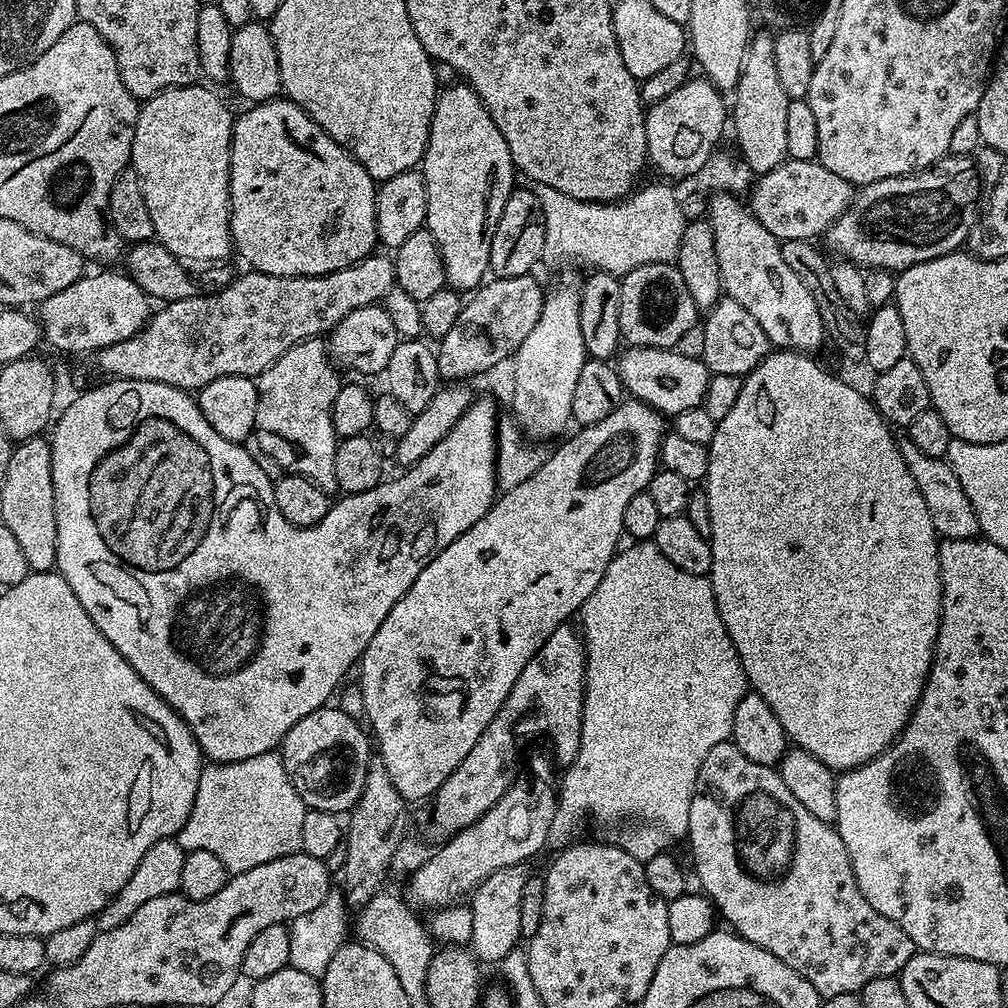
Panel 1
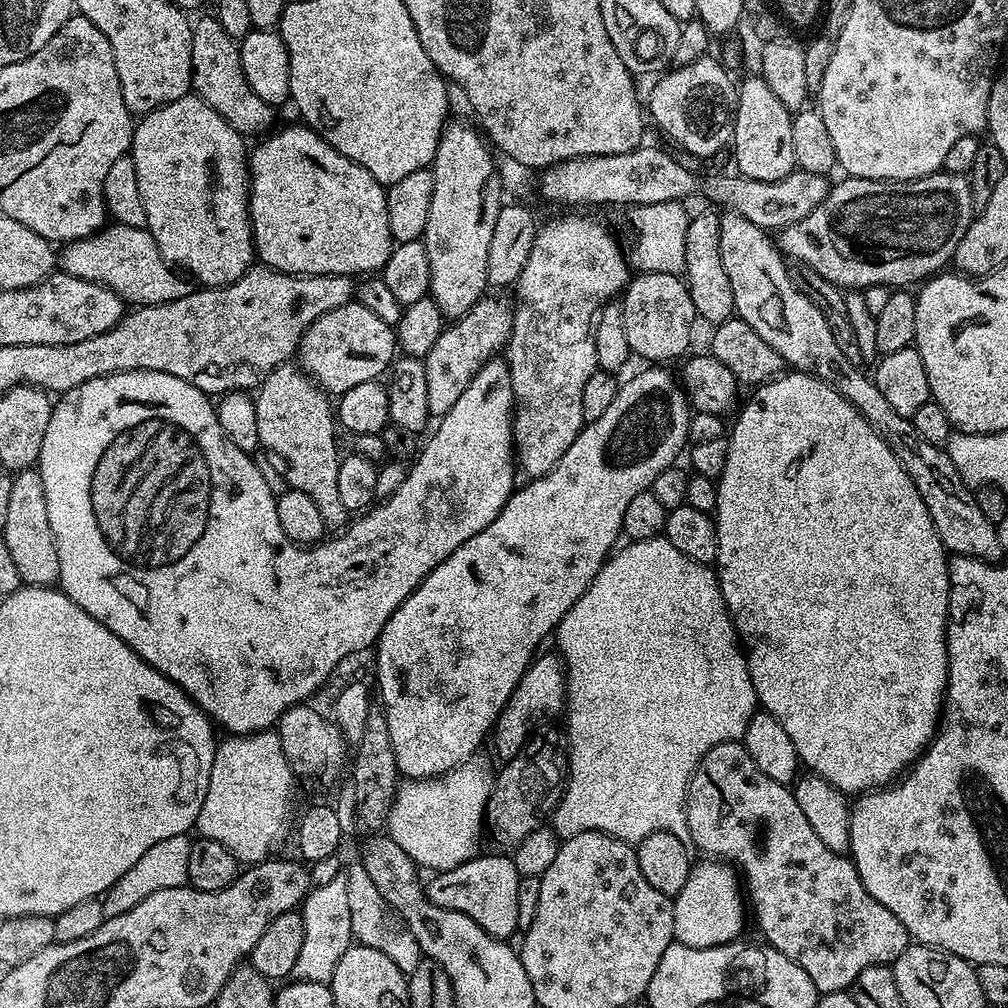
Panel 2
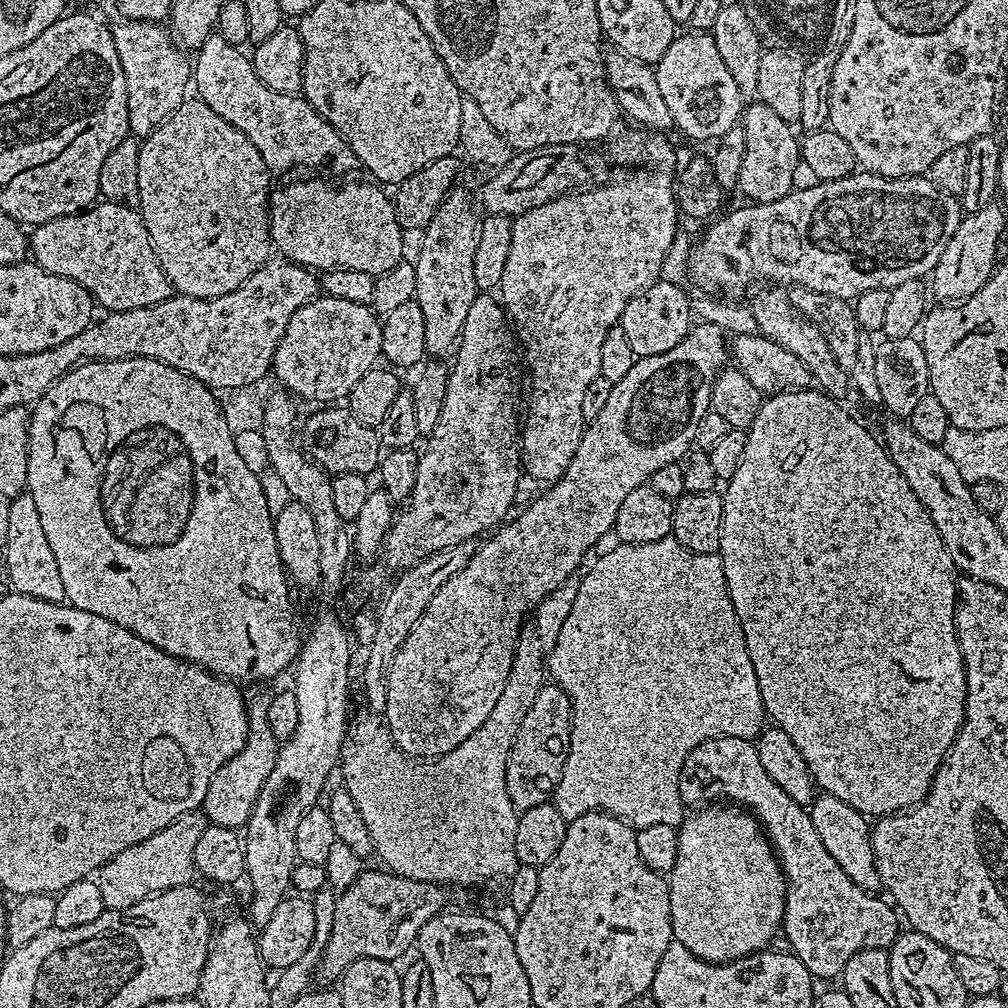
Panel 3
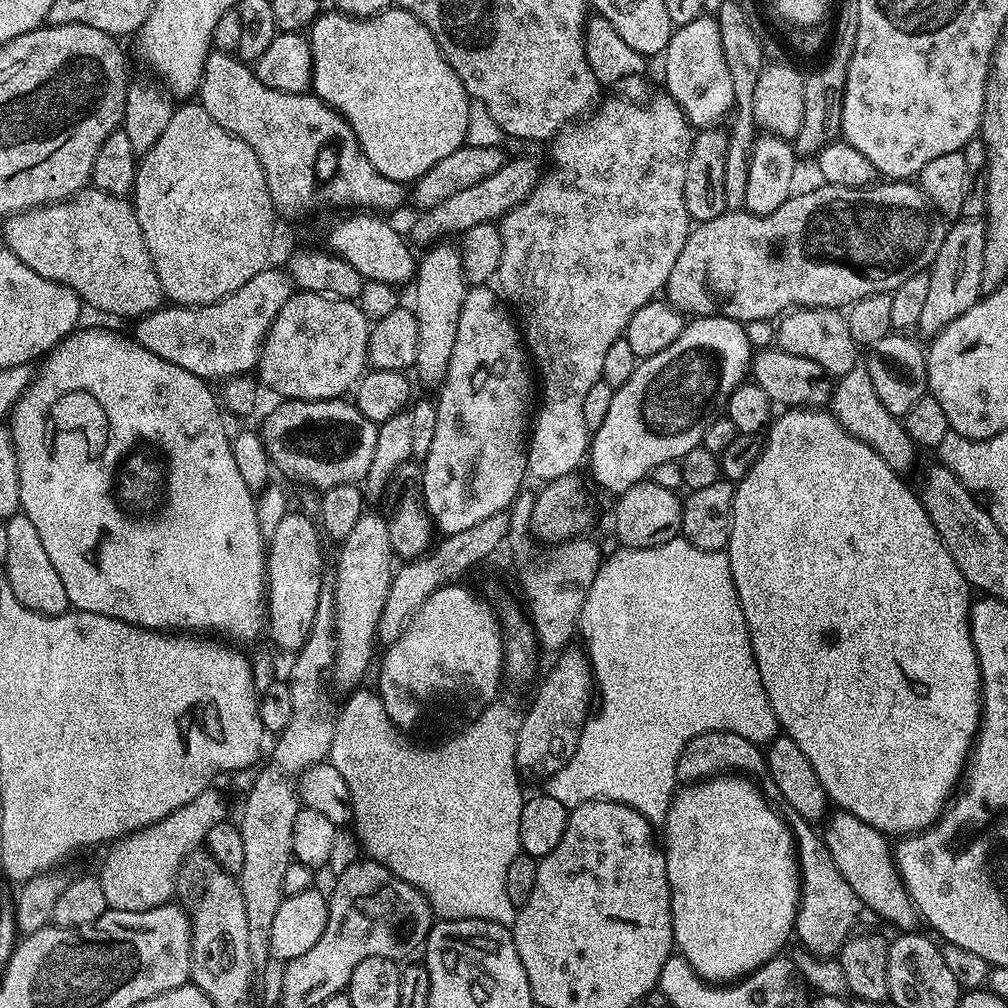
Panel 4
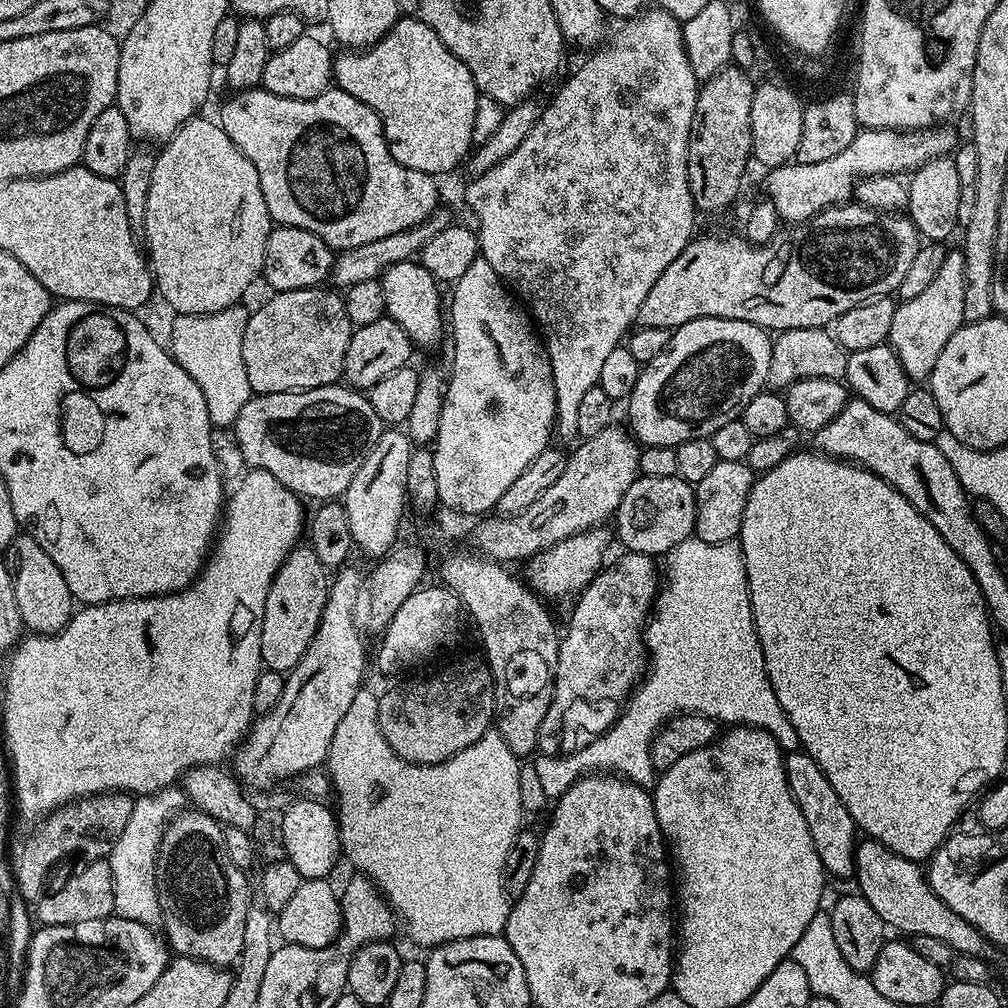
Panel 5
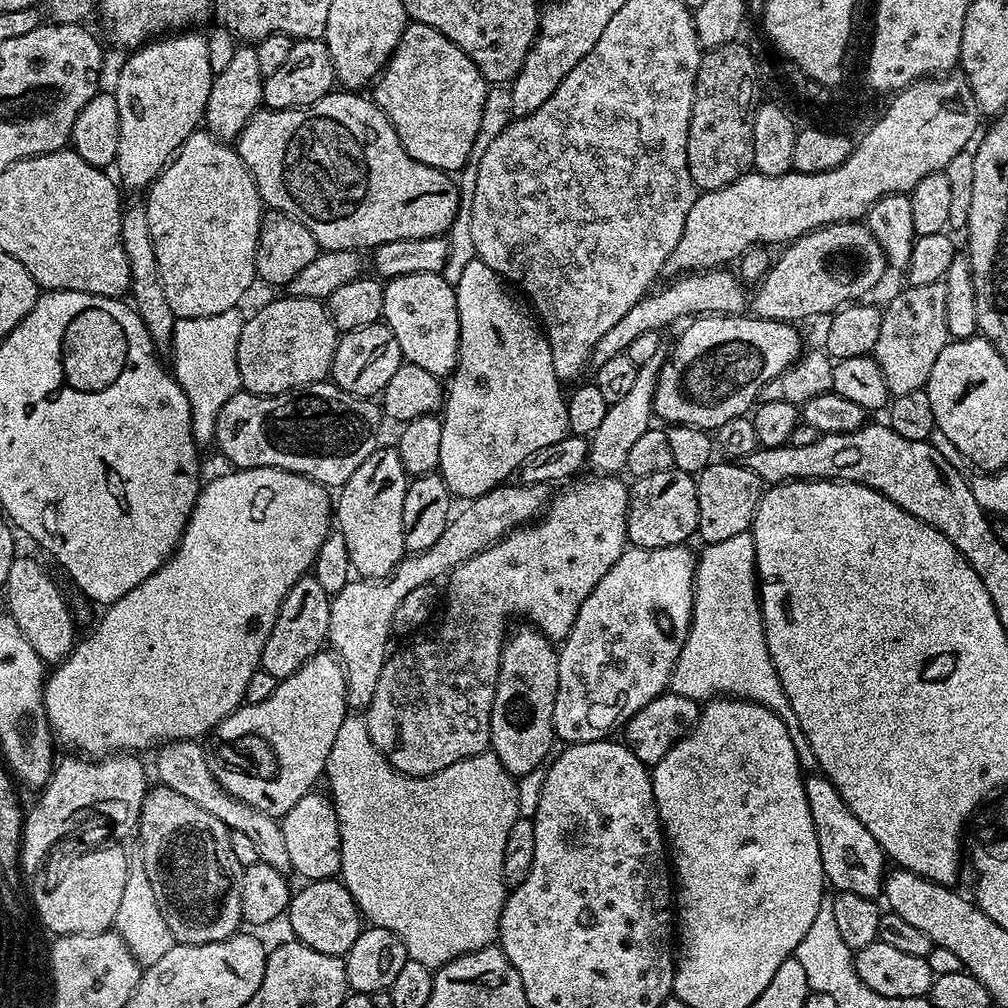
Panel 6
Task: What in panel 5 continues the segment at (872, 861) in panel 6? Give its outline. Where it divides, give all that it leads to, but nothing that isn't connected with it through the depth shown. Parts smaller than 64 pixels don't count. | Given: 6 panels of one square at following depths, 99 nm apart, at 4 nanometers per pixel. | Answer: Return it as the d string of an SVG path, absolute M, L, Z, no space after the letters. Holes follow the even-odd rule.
M792 750L784 757L786 766L786 782L790 786L790 794L794 794L794 802L798 802L798 810L802 810L802 818L806 818L806 826L810 826L810 838L814 838L814 850L822 862L825 873L832 876L851 877L856 870L856 845L858 829L850 818L846 806L842 806L842 798L834 794L834 786L826 779L826 774L802 750Z

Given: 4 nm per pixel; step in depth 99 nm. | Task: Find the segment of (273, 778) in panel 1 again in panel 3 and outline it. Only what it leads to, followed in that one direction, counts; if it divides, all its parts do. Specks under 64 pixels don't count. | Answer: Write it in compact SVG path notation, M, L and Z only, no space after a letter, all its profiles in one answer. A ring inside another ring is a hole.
M252 690L247 693L246 703L248 705L248 738L242 750L230 758L210 778L210 790L206 790L206 798L202 805L202 811L211 823L227 828L243 829L248 823L254 804L258 798L266 778L270 778L270 772L274 770L278 742L274 738L274 733L270 730L268 721L268 707L272 701L272 696Z

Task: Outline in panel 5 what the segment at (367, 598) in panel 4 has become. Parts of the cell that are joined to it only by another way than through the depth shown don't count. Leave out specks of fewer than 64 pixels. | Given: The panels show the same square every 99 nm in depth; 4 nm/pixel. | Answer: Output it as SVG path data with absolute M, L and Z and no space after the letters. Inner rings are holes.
M345 566L335 573L328 589L328 601L322 610L318 630L306 654L302 654L295 668L287 673L282 698L278 698L278 706L274 706L274 710L270 710L265 716L256 716L247 736L236 745L234 772L249 789L272 788L283 780L291 781L303 772L320 768L327 761L330 738L334 738L338 722L342 722L354 694L358 694L358 690L365 683L364 640L360 637L361 629L358 627L358 593L361 587L362 576L359 576L352 566Z

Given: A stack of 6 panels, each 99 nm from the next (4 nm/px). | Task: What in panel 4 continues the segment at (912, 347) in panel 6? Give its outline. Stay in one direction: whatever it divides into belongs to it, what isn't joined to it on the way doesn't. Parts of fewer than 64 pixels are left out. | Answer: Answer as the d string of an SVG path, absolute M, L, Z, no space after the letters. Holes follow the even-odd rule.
M957 219L953 228L944 233L942 246L937 248L936 256L930 265L930 291L926 303L919 314L917 332L934 338L947 327L954 318L960 317L977 304L982 293L982 246L984 245L984 226L980 220Z

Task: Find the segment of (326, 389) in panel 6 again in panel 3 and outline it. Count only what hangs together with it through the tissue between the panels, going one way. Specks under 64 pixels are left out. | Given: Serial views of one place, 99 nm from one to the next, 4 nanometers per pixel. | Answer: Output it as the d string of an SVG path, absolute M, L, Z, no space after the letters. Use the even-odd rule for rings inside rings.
M324 406L316 412L304 424L304 433L299 433L298 440L302 445L303 451L308 459L313 460L320 468L329 474L338 472L349 472L350 474L358 474L359 476L368 476L375 473L379 469L382 459L382 445L377 429L370 426L362 426L362 422L358 422L358 418L354 418L354 414L350 414L347 407L344 406Z

